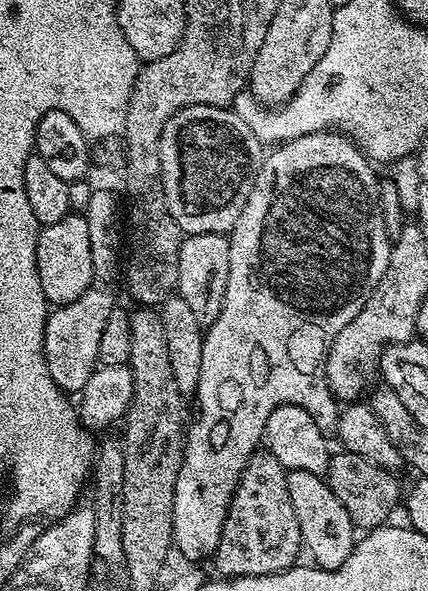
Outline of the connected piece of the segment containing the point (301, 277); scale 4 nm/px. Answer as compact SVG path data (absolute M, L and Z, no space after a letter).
M318 130L315 134L306 134L300 138L294 138L291 142L285 142L274 147L275 150L266 155L259 163L259 171L253 180L253 188L249 192L249 200L245 200L245 208L241 208L241 216L237 216L237 224L232 228L229 235L231 247L229 248L229 280L225 288L225 296L221 304L221 312L217 316L217 320L211 326L206 327L203 335L203 347L201 348L201 380L197 380L197 388L193 395L195 401L195 419L190 419L189 425L185 430L185 441L183 443L183 463L177 472L177 488L173 496L173 546L176 551L180 550L187 558L195 558L191 560L201 560L197 558L210 559L216 548L219 546L221 540L221 528L225 524L225 516L229 512L229 504L231 498L235 494L235 485L239 482L239 477L243 475L243 470L247 466L247 461L252 454L260 449L261 443L265 438L265 431L267 429L267 421L271 413L279 406L296 406L297 408L305 408L305 412L309 412L309 416L313 416L313 420L317 424L317 428L321 428L324 432L331 432L338 427L339 412L341 409L340 403L337 401L334 394L327 387L327 379L323 376L323 363L327 360L327 349L333 344L333 340L337 336L337 332L341 332L341 328L345 328L345 324L349 324L349 320L353 320L353 316L357 316L357 312L361 312L361 308L365 304L365 300L373 292L373 288L377 284L377 280L381 280L381 276L385 272L385 268L389 264L389 256L391 255L392 239L388 237L385 220L382 216L382 209L379 207L379 181L375 176L376 167L372 165L366 154L359 149L356 143L352 142L348 135L342 132L332 132L331 130Z

